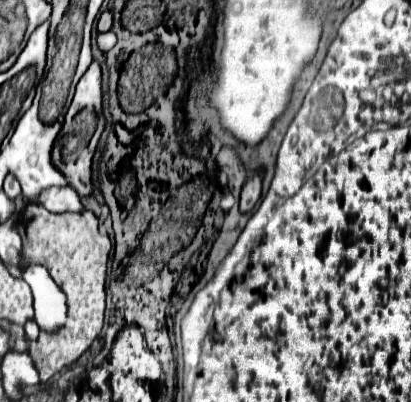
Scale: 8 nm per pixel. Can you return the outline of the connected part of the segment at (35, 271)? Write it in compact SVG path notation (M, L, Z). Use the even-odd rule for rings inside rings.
M30 265L22 271L24 281L34 295L34 319L46 331L56 331L66 321L66 297L60 287L50 279L42 265Z

